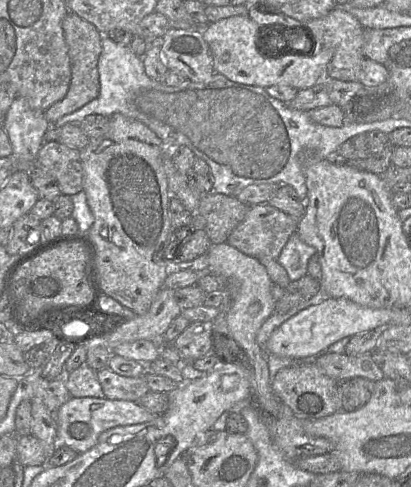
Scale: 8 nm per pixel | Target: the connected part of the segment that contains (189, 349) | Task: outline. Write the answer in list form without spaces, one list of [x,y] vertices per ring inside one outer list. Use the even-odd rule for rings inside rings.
[[[213,321],[192,322],[173,342],[183,361],[194,362],[212,352]]]

